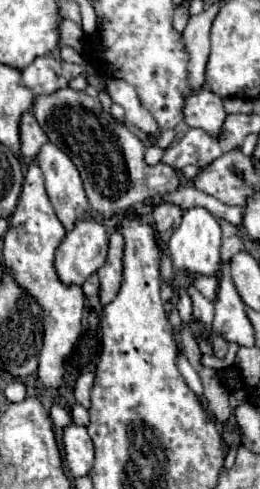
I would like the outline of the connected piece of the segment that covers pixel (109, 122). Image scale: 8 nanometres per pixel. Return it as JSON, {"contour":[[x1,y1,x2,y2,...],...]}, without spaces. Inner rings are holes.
{"contour":[[64,87,56,93,36,95,32,113,50,143,56,143,80,171,88,203,102,219,132,209,132,205,142,205,156,195,170,193,180,185,178,175,160,175,160,163,148,165,144,161,144,141,124,123,118,123,112,115,102,111,100,101,84,91]]}

